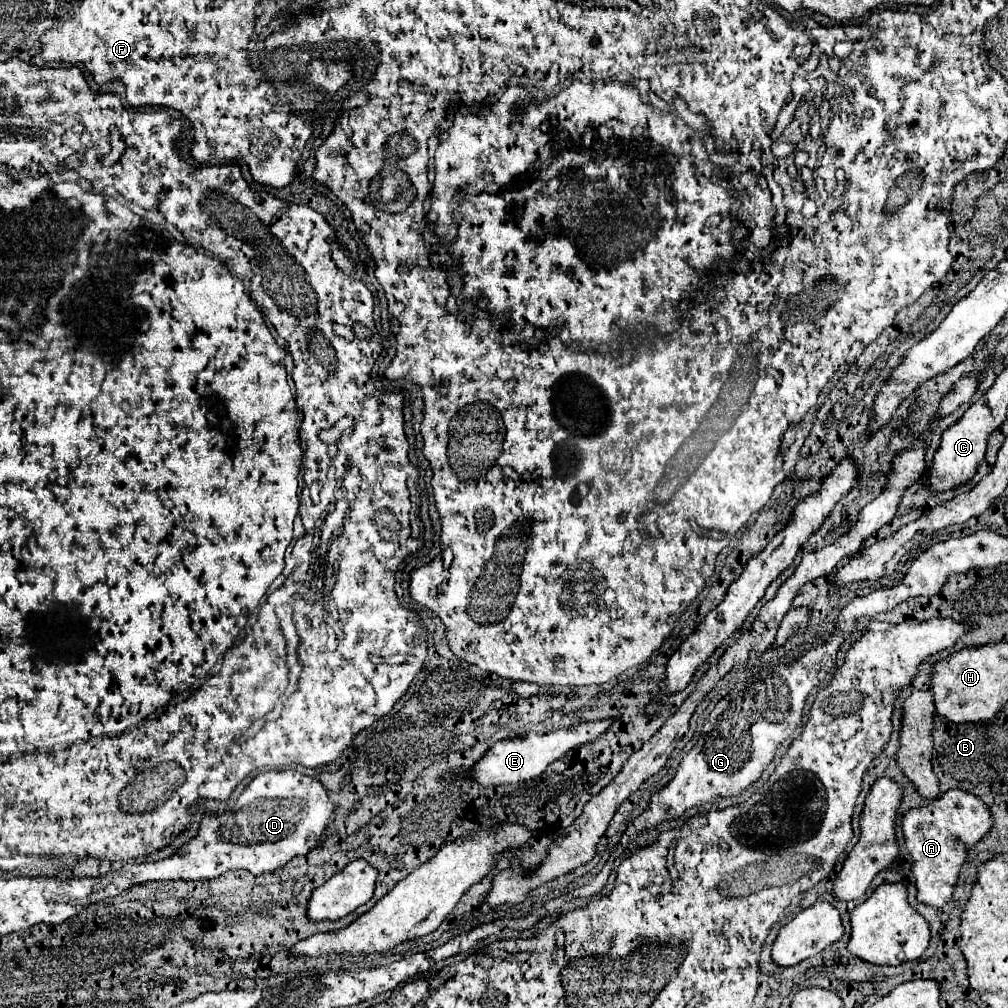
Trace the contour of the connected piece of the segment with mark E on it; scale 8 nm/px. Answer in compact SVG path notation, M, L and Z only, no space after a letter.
M613 718L609 720L597 720L597 722L579 722L575 726L567 728L557 728L547 734L525 734L521 738L511 738L511 740L501 740L497 742L475 766L471 772L471 780L475 780L481 786L497 786L497 784L519 784L519 782L529 782L535 780L537 776L543 774L543 770L553 764L555 760L563 758L569 750L583 746L601 734L609 730L613 724Z

